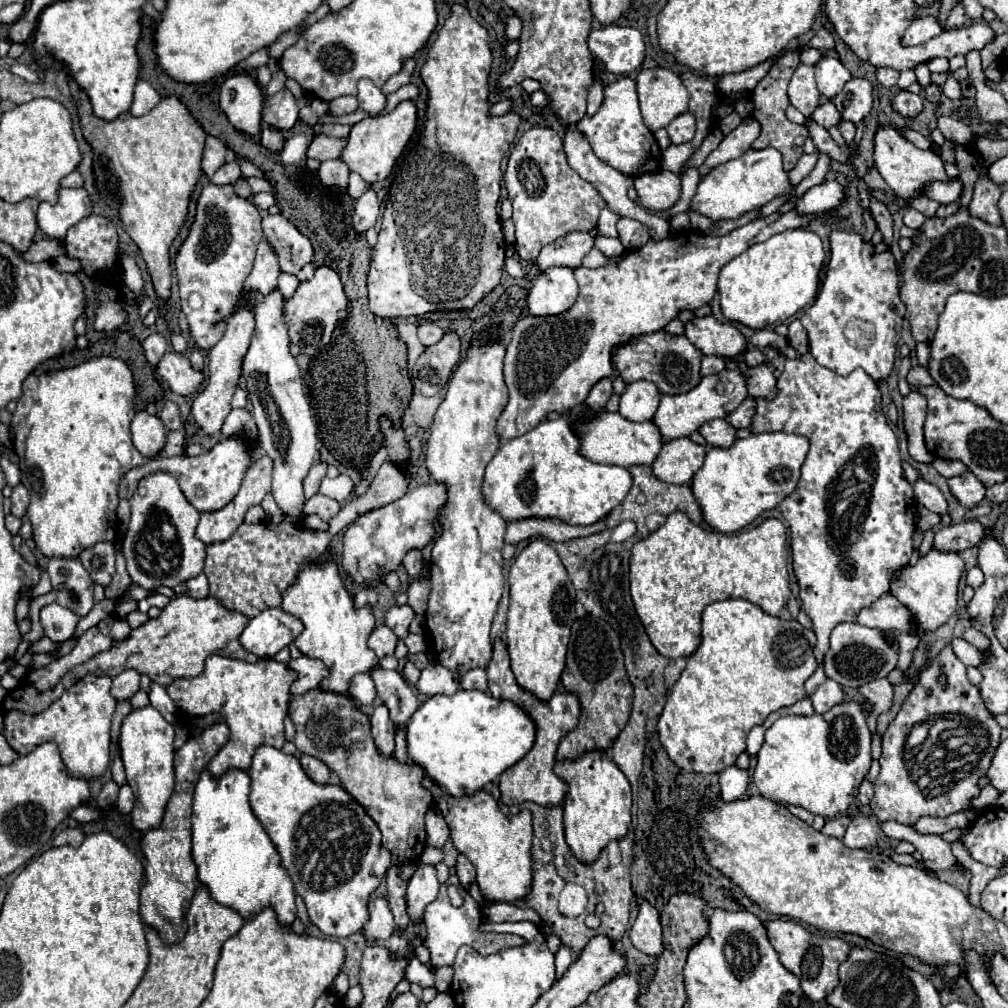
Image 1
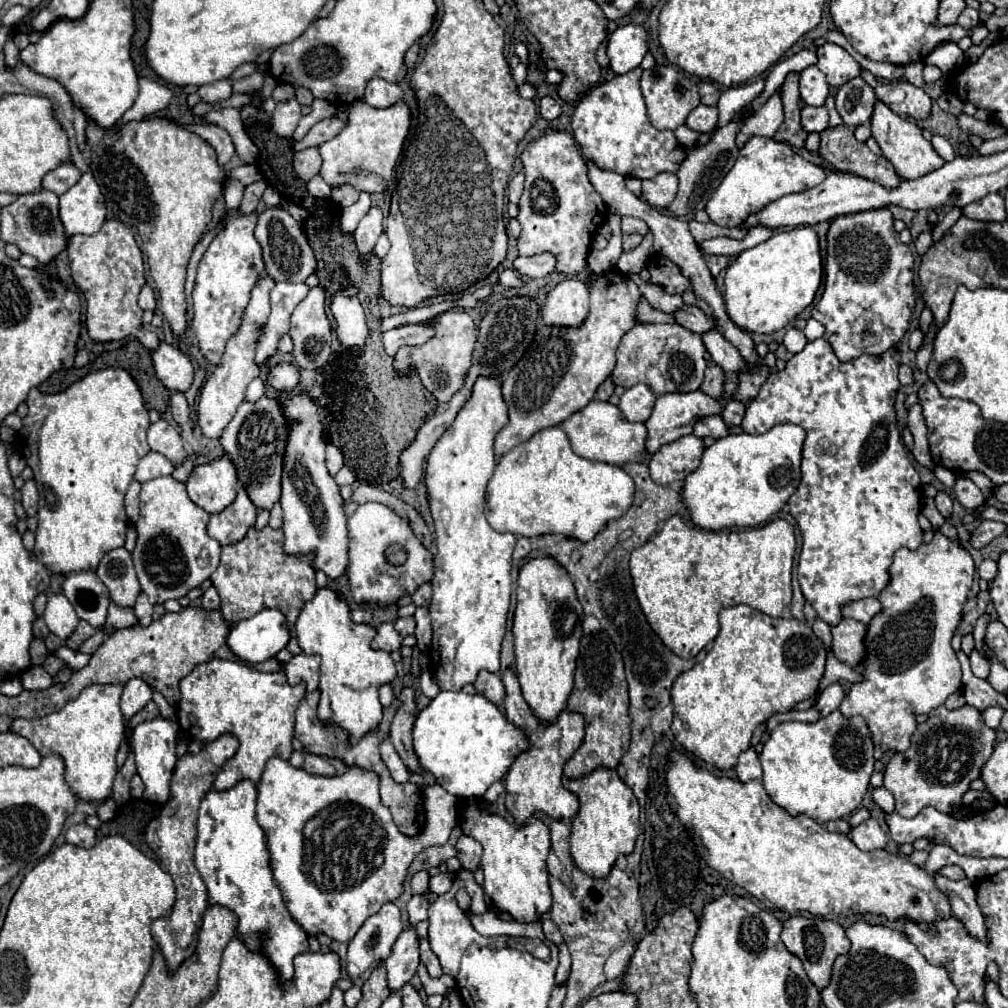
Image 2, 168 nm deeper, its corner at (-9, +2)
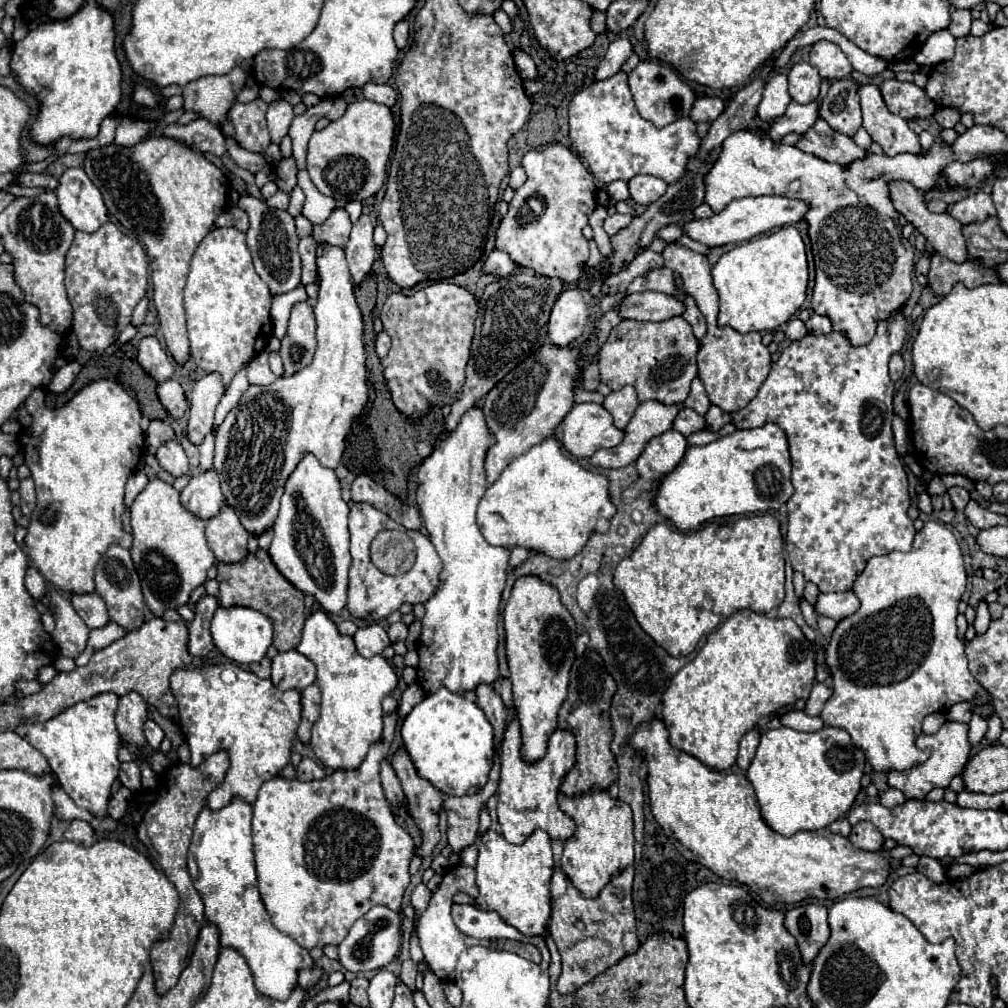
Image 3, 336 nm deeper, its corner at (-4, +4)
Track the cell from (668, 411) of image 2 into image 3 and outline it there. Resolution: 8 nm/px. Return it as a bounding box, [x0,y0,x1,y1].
[590,400,682,468]

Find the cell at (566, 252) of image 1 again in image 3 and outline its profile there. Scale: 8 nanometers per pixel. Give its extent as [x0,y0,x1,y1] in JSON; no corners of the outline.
[482,250,520,276]

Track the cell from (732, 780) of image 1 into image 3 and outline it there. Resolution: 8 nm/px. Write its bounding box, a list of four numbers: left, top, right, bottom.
[738,730,760,770]

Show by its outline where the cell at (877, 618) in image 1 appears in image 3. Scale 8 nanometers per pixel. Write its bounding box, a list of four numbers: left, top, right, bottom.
[816,592,860,620]

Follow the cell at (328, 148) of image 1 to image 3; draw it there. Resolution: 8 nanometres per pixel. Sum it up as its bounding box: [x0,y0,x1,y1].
[276,156,298,192]

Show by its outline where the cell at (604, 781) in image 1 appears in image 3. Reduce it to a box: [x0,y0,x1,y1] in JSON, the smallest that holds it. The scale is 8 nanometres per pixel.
[558,788,634,896]

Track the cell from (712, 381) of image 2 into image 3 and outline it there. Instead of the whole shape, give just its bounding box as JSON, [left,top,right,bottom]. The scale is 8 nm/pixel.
[684,378,710,416]

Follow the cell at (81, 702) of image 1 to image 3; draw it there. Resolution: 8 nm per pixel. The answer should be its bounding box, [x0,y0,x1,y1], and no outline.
[14,692,120,818]

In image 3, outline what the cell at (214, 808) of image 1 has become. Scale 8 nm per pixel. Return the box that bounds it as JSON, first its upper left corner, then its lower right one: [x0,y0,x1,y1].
[188,796,314,1000]

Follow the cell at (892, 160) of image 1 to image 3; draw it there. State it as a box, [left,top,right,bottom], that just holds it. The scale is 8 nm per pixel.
[858,84,924,156]

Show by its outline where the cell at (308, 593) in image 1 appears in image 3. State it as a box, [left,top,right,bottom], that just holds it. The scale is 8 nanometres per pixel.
[296,608,396,768]

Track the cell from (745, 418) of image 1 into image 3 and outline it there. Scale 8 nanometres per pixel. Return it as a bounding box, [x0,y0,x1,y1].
[706,406,732,430]

